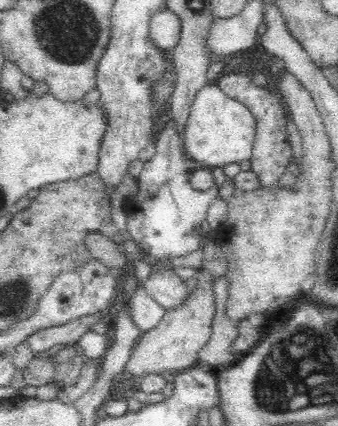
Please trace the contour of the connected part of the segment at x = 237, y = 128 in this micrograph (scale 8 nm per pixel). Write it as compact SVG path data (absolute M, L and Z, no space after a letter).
M216 84L202 86L190 106L183 130L183 150L200 168L224 167L250 161L256 134L254 115L241 102L224 94Z

